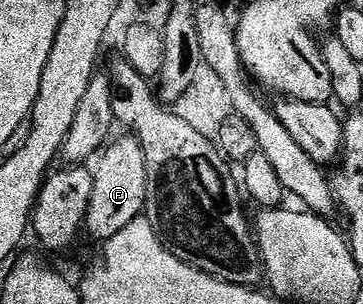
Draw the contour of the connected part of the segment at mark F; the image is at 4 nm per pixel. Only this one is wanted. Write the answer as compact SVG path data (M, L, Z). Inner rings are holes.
M135 135L114 136L102 148L92 166L93 186L91 199L87 203L84 232L98 243L110 241L127 223L142 216L147 199L147 163L143 159L143 147ZM97 164L97 165L96 165Z

